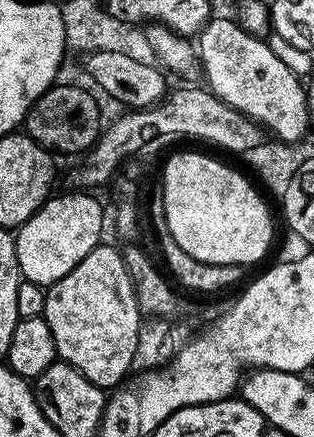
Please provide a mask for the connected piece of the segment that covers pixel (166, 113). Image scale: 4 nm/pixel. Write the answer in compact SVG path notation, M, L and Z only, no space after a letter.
M207 87L202 89L179 89L176 93L168 92L163 100L157 105L152 105L149 109L133 109L124 112L124 117L119 117L111 126L104 128L98 136L98 141L85 153L83 162L68 175L68 186L74 187L79 191L95 191L98 185L103 185L112 180L120 172L123 161L130 157L135 157L146 150L147 145L154 140L163 138L164 135L173 135L176 139L192 137L195 141L208 141L211 145L216 145L219 149L228 149L231 153L242 155L251 147L257 147L265 141L265 129L263 125L247 117L239 110L235 110L229 103L223 102L221 98L215 96Z

